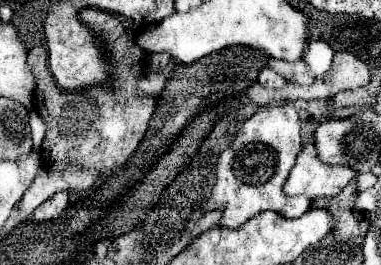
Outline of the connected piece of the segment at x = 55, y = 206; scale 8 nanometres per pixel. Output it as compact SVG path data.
M57 191L51 199L47 199L47 203L41 203L41 205L33 211L33 219L36 222L55 219L63 213L69 204L69 193L67 191Z

